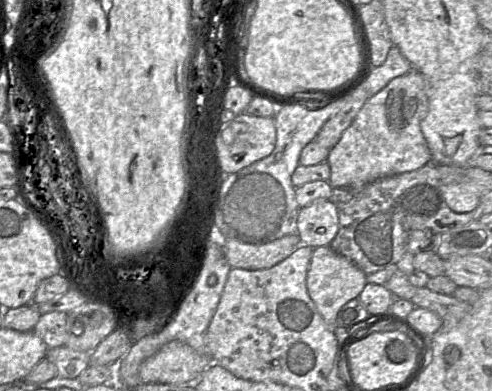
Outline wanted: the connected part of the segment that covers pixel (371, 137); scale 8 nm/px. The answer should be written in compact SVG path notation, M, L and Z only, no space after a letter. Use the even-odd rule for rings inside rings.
M413 68L407 74L392 79L370 97L329 152L326 162L330 167L328 182L331 187L360 188L385 177L415 171L431 162L431 152L421 131L421 121L428 107L427 80Z

